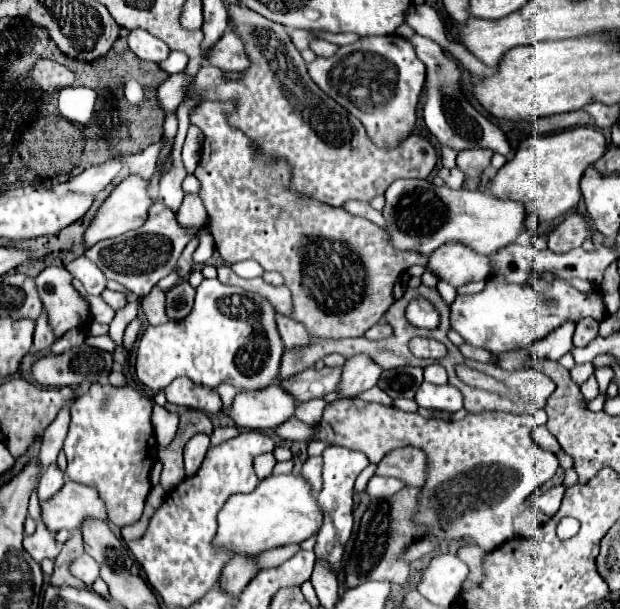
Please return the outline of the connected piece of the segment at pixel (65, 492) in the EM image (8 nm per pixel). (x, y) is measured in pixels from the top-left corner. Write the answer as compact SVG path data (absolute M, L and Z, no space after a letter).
M68 480L52 498L40 500L40 508L40 518L50 532L74 530L86 516L106 520L106 510L104 504L100 504L96 490L72 480Z

